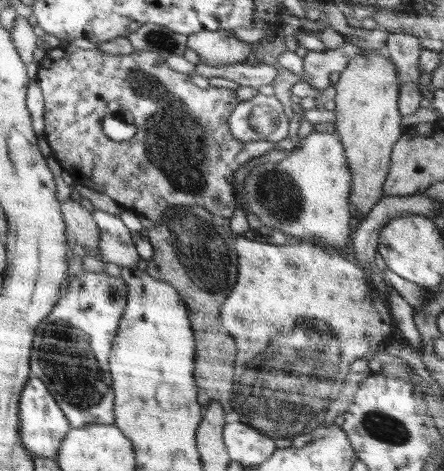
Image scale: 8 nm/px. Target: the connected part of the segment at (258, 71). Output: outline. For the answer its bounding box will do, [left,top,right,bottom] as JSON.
[195,62,277,87]

